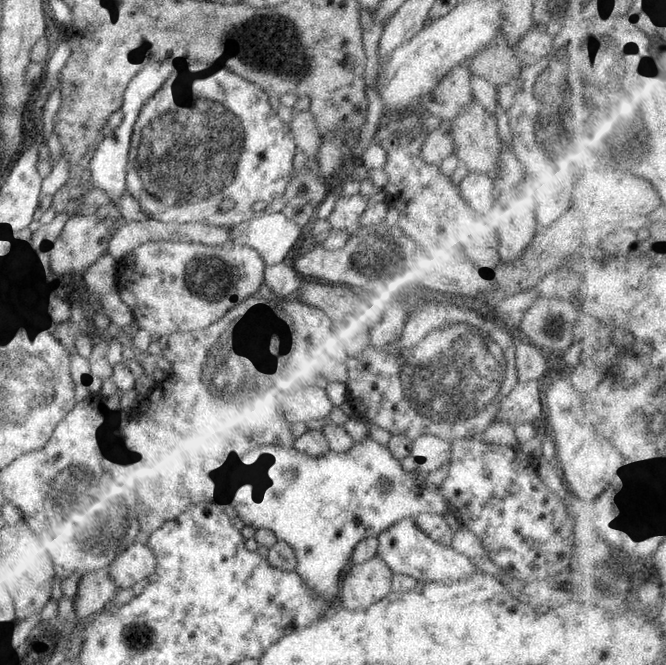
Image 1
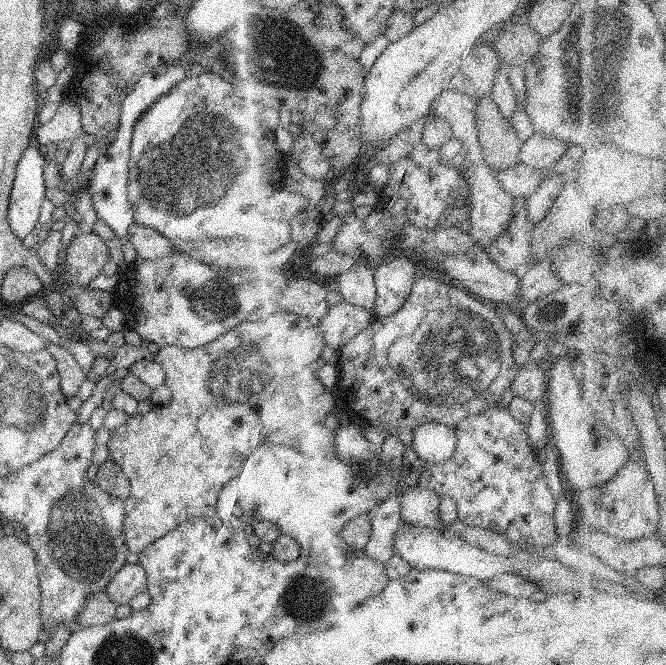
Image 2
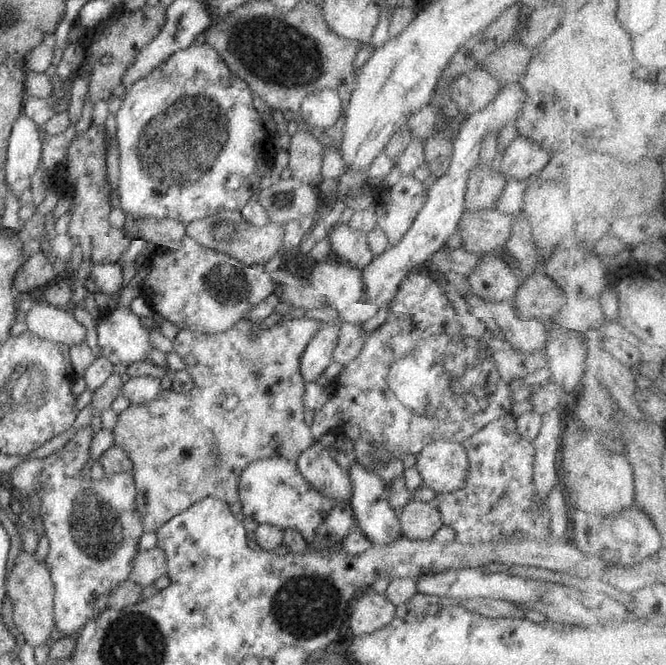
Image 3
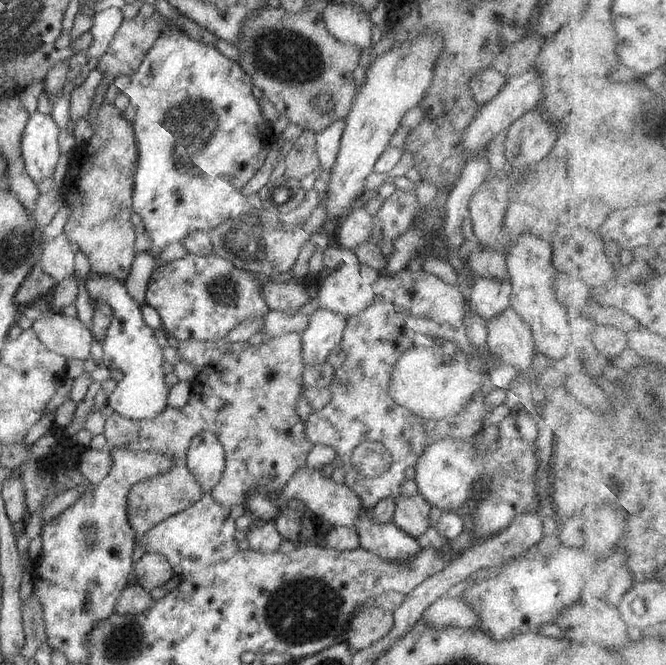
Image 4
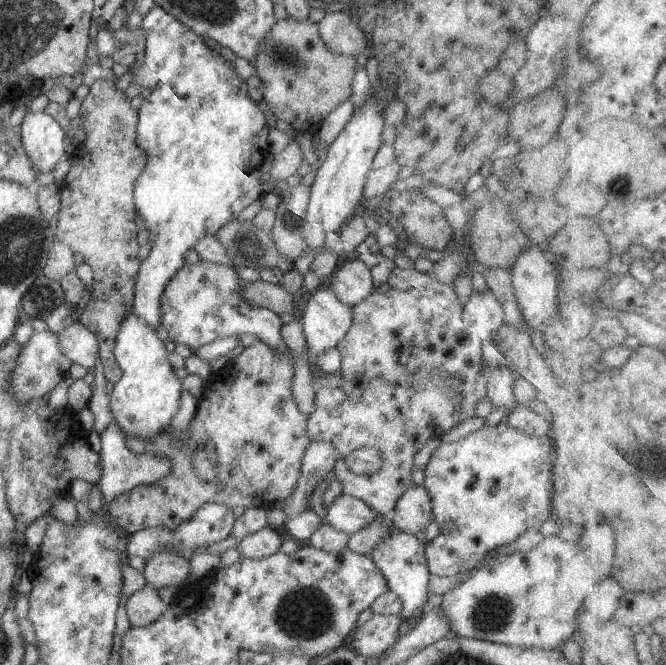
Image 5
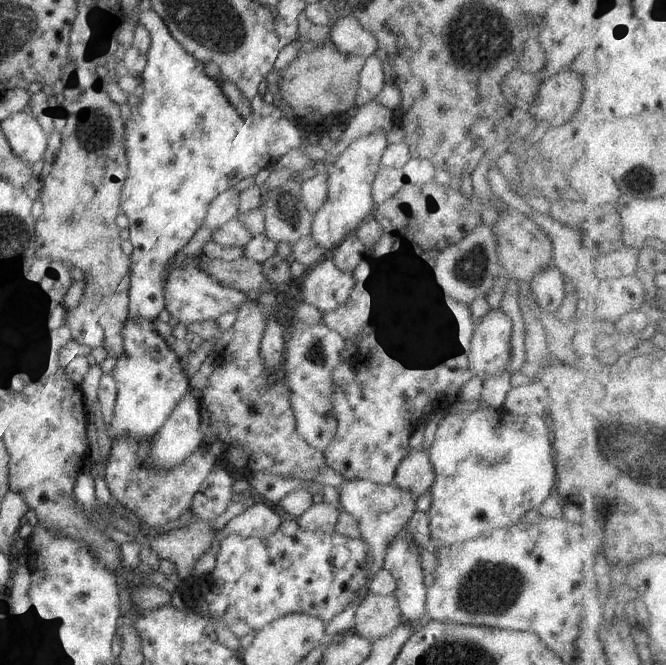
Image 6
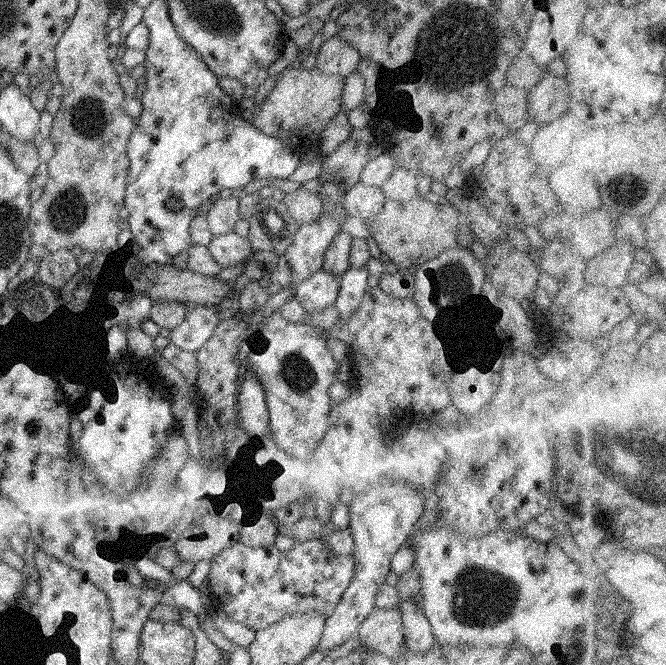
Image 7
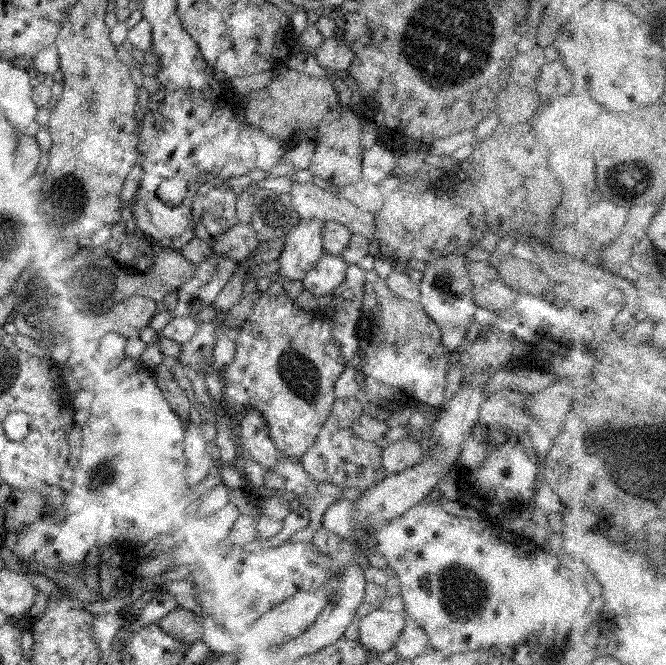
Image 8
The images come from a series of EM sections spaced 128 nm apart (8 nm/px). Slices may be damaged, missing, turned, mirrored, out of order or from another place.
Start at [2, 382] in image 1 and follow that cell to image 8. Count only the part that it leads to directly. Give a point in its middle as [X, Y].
[129, 317]

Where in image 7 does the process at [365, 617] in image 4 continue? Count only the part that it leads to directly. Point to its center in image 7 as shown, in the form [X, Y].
[382, 632]

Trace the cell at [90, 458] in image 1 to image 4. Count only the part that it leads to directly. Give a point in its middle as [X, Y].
[86, 562]

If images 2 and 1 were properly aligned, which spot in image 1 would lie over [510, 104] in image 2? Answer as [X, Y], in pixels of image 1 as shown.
[499, 128]

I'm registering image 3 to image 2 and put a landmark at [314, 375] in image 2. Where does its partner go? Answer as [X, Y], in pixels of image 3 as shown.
[325, 396]

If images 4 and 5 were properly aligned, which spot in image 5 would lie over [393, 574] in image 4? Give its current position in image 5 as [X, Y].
[395, 576]

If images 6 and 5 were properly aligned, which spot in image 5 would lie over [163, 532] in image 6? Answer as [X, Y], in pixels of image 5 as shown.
[165, 554]

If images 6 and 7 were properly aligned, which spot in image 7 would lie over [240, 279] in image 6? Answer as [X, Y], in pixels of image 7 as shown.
[226, 294]

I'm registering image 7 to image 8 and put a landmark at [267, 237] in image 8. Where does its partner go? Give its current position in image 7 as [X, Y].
[264, 245]

